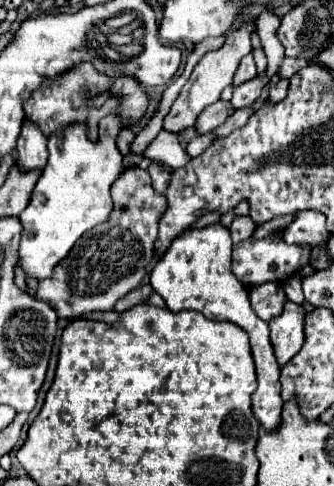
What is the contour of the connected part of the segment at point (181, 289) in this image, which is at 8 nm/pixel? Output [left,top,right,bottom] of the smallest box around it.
[150,223,284,431]

